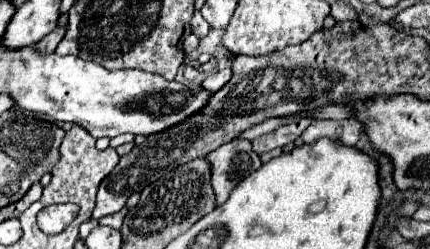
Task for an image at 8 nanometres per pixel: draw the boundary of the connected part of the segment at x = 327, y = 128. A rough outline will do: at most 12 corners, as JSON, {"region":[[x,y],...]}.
{"region":[[313,120],[303,144],[319,138],[355,146],[363,126],[349,120]]}

